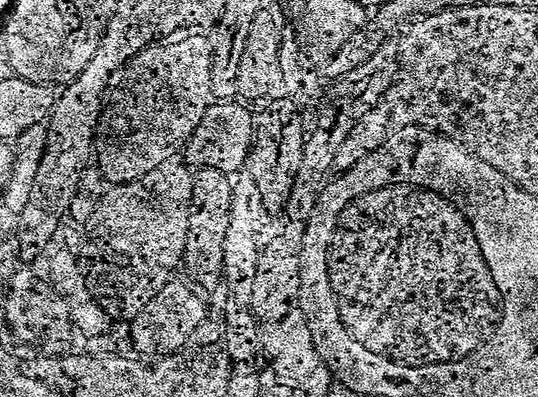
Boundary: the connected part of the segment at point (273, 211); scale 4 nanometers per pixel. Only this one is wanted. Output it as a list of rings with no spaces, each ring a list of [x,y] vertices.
[[[289,98],[281,99],[281,109],[278,115],[266,121],[256,132],[256,142],[246,170],[254,178],[261,194],[263,210],[270,216],[280,216],[288,205],[289,196],[293,193],[293,186],[297,173],[301,169],[304,158],[304,143],[307,134],[304,131],[302,115],[296,104]]]

